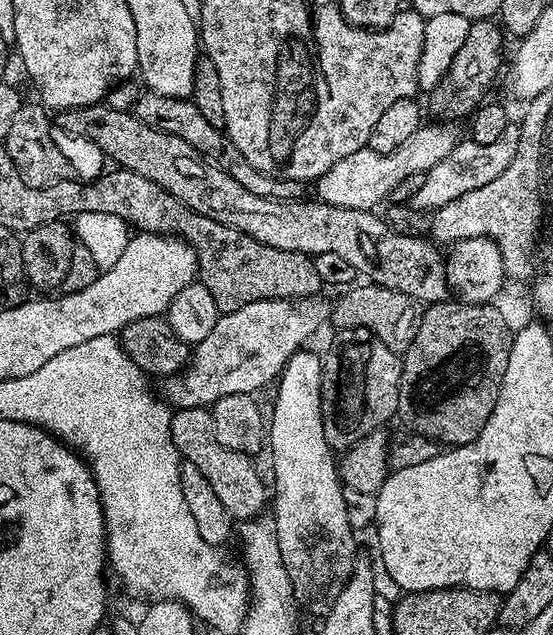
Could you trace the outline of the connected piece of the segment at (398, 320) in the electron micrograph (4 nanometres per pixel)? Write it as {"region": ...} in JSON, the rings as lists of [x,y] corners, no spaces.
{"region":[[[361,282],[356,286],[346,287],[342,292],[345,293],[337,301],[334,299],[331,304],[331,324],[332,327],[335,326],[334,329],[371,330],[371,334],[375,334],[375,338],[379,338],[383,346],[398,354],[404,354],[411,342],[415,342],[422,314],[418,301],[407,294],[399,294],[399,290],[384,288],[372,282]]]}

